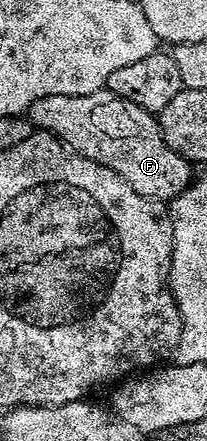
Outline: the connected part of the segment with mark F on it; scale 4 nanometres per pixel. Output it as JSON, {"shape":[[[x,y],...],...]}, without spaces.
{"shape":[[[105,90],[79,96],[52,94],[37,100],[28,109],[28,118],[35,129],[52,133],[73,152],[92,158],[92,162],[100,162],[120,174],[136,194],[169,202],[190,185],[191,161],[176,154],[176,150],[164,142],[158,116],[136,106],[136,102],[128,102]]]}

